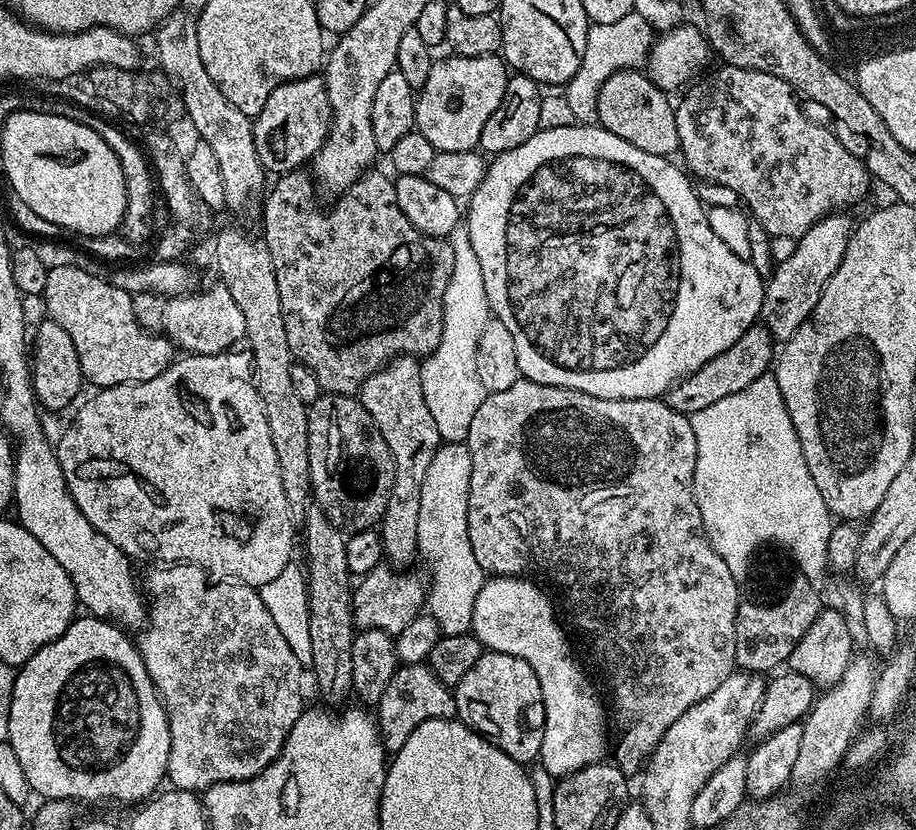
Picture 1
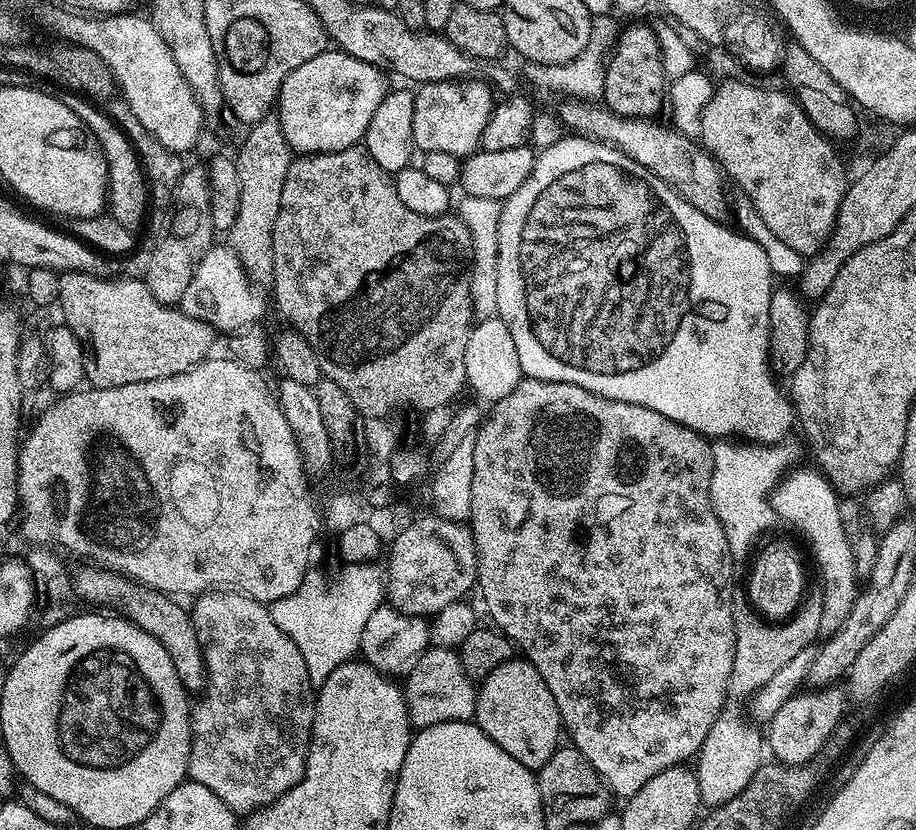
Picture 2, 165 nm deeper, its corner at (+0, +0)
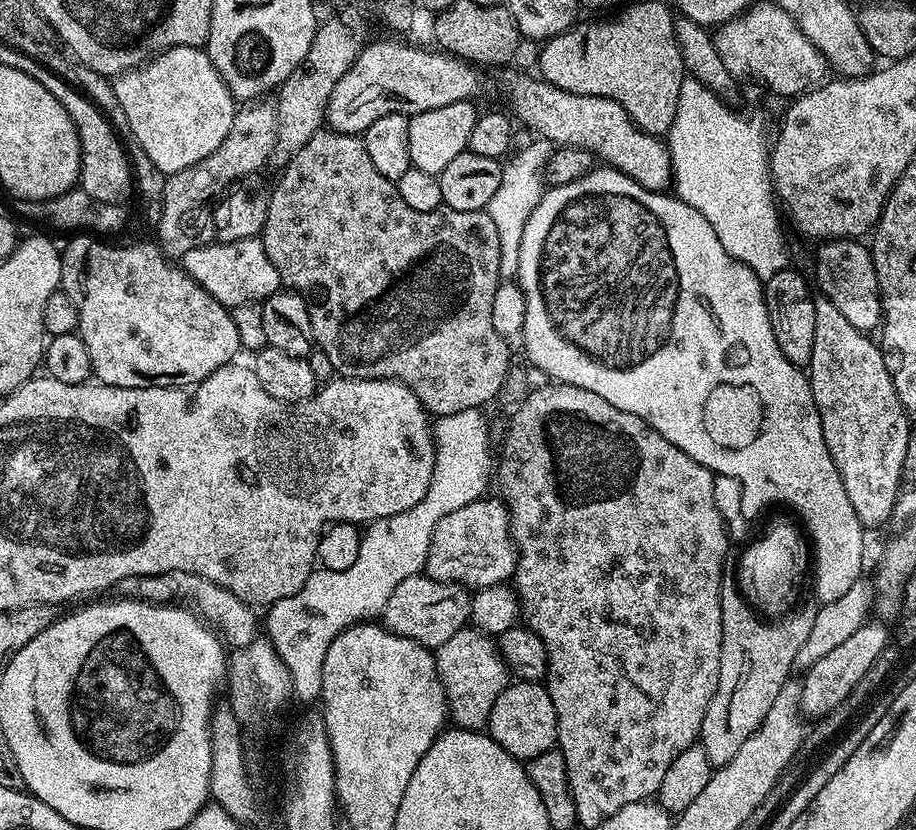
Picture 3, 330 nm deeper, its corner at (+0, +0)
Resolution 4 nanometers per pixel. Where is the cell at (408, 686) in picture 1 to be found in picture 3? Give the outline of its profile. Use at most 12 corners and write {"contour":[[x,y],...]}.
{"contour":[[465,626],[434,655],[455,727],[487,729],[510,683],[497,641]]}

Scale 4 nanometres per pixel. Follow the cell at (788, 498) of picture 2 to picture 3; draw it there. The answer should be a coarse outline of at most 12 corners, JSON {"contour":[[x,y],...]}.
{"contour":[[545,191],[527,363],[645,420],[744,516],[866,529],[760,277],[675,195]]}

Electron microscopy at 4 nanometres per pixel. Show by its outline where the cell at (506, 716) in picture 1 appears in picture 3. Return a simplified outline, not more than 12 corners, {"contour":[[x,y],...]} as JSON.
{"contour":[[516,680],[486,732],[521,762],[557,747],[547,687]]}

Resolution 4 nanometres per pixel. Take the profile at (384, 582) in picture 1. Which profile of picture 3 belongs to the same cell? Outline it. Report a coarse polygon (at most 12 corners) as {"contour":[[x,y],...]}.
{"contour":[[508,505],[446,514],[426,575],[469,590],[515,577]]}

